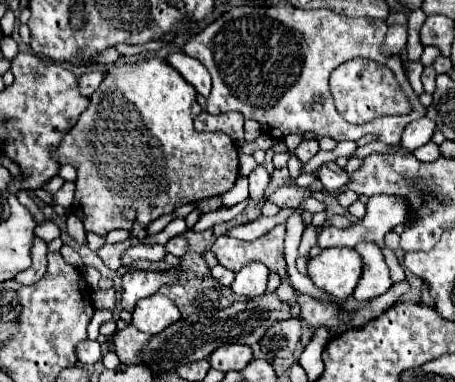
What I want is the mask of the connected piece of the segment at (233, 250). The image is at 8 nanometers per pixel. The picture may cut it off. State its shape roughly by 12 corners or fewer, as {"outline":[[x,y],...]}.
{"outline":[[276,225],[256,241],[216,237],[218,263],[238,271],[262,261],[270,271],[286,273],[284,235]]}

